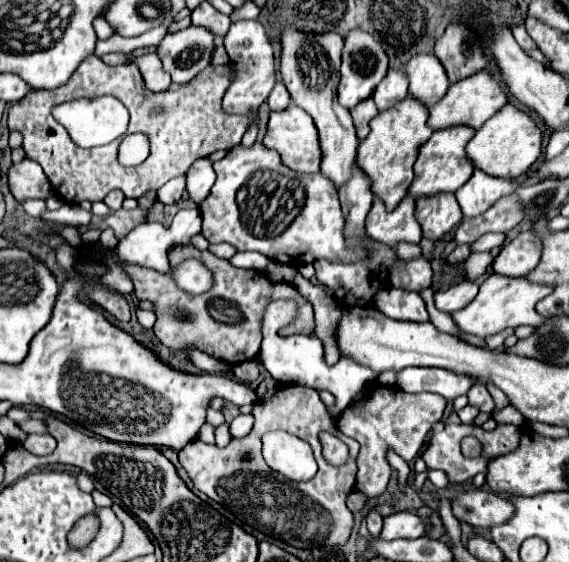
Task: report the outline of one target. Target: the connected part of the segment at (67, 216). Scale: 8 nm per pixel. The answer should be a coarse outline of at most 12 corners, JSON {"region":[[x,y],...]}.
{"region":[[77,204],[45,210],[41,220],[87,228],[91,212]]}

